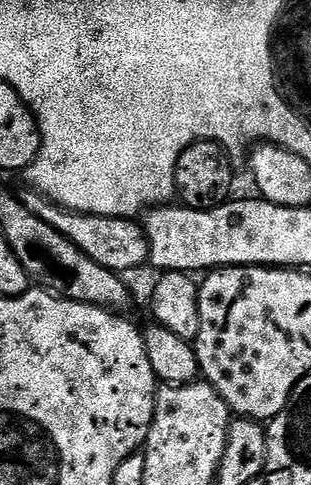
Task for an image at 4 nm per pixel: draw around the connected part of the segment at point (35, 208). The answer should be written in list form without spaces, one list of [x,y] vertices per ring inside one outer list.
[[[25,189],[24,191],[21,191],[19,196],[31,213],[62,233],[66,239],[73,241],[87,257],[97,262],[102,268],[109,269],[118,275],[125,275],[125,272],[148,262],[147,235],[143,231],[142,224],[136,220],[77,214],[75,211],[67,211],[49,202],[43,195],[33,190]]]

